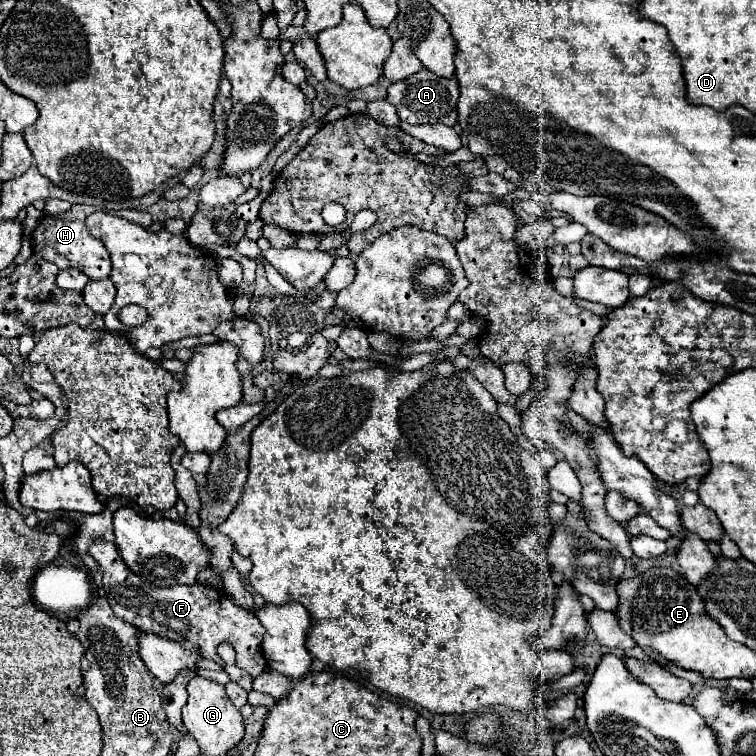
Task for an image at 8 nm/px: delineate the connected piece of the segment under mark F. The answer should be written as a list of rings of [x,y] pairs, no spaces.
[[[94,539],[92,549],[88,549],[88,555],[92,555],[94,561],[102,567],[104,571],[102,585],[106,589],[110,607],[122,621],[134,625],[140,631],[154,633],[160,637],[176,641],[188,639],[200,649],[202,657],[216,661],[220,667],[224,667],[224,661],[216,653],[216,647],[220,643],[230,643],[236,651],[236,667],[248,671],[252,679],[256,679],[266,669],[266,659],[260,651],[260,643],[266,633],[264,625],[258,621],[254,613],[238,607],[232,599],[228,599],[224,591],[216,591],[200,583],[156,587],[148,581],[142,581],[122,563],[114,543],[106,539]]]

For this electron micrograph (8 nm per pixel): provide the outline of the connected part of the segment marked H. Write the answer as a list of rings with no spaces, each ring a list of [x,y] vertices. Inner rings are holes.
[[[74,205],[70,211],[60,213],[60,215],[44,215],[40,225],[32,233],[32,251],[34,255],[52,261],[58,265],[58,269],[80,269],[84,275],[90,279],[106,279],[110,275],[110,255],[106,247],[102,245],[100,239],[92,237],[86,229],[86,217],[101,208],[95,208],[90,205]]]

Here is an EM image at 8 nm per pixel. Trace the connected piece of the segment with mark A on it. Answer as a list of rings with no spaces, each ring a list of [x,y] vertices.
[[[422,69],[416,75],[396,81],[388,87],[388,101],[398,109],[398,117],[410,125],[424,125],[424,123],[444,123],[444,125],[456,125],[456,103],[458,103],[458,81],[456,79],[444,79],[436,73]]]

